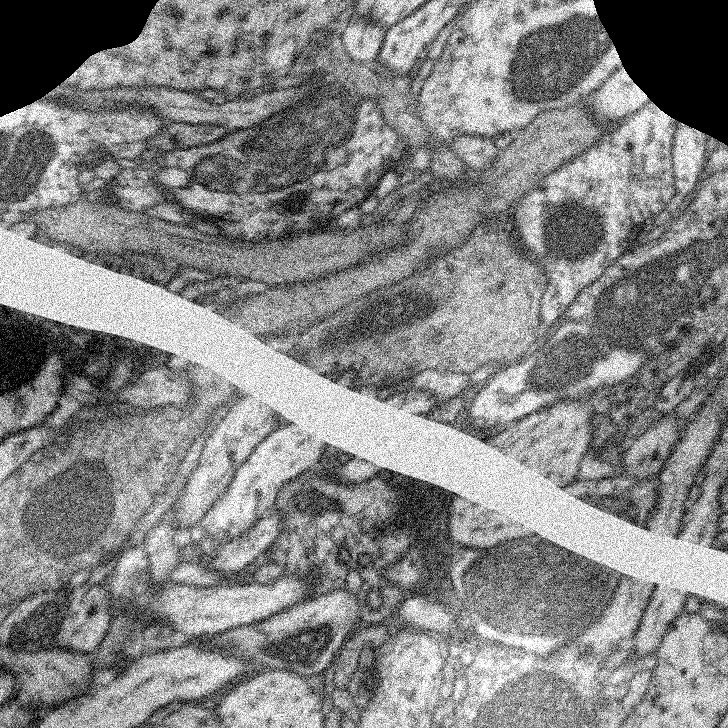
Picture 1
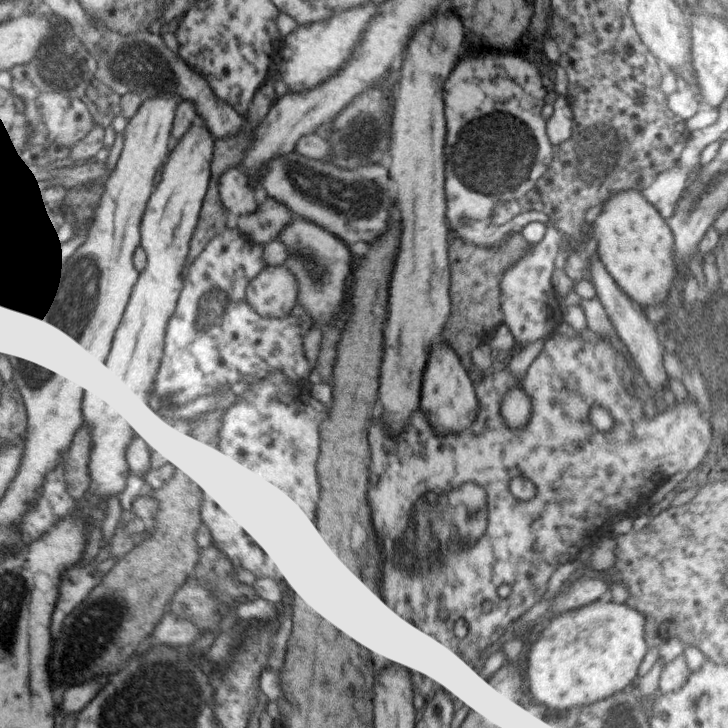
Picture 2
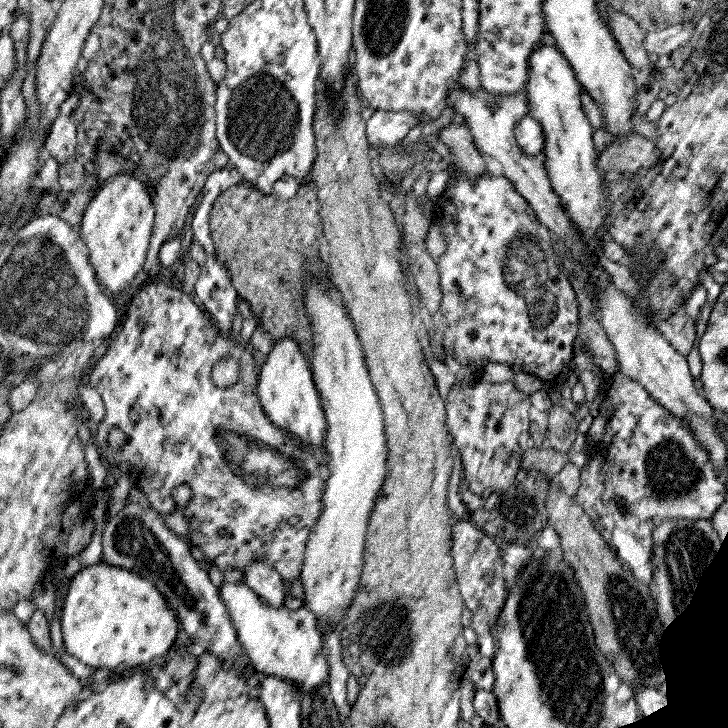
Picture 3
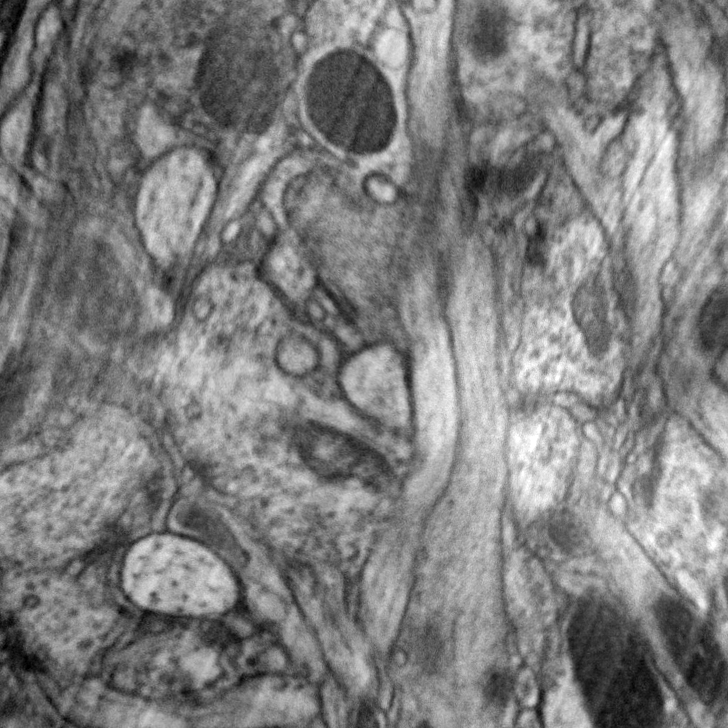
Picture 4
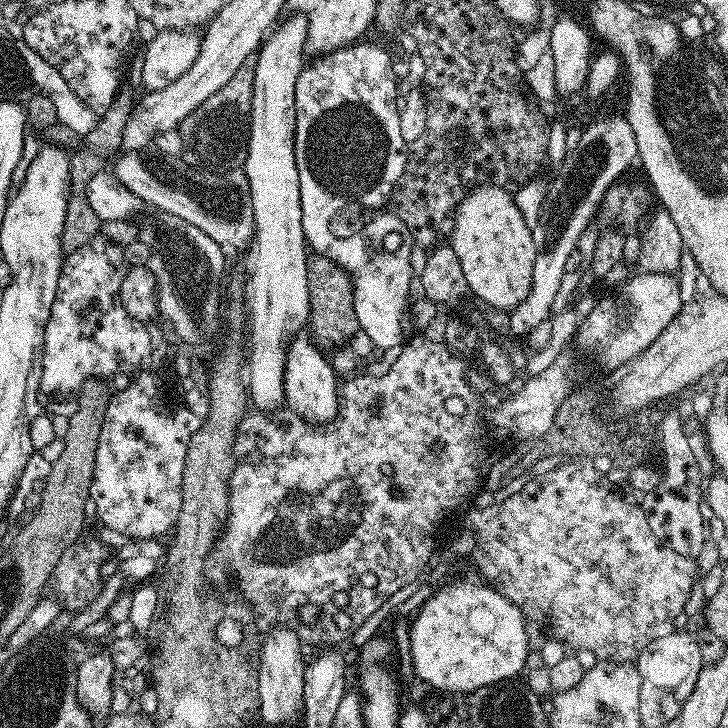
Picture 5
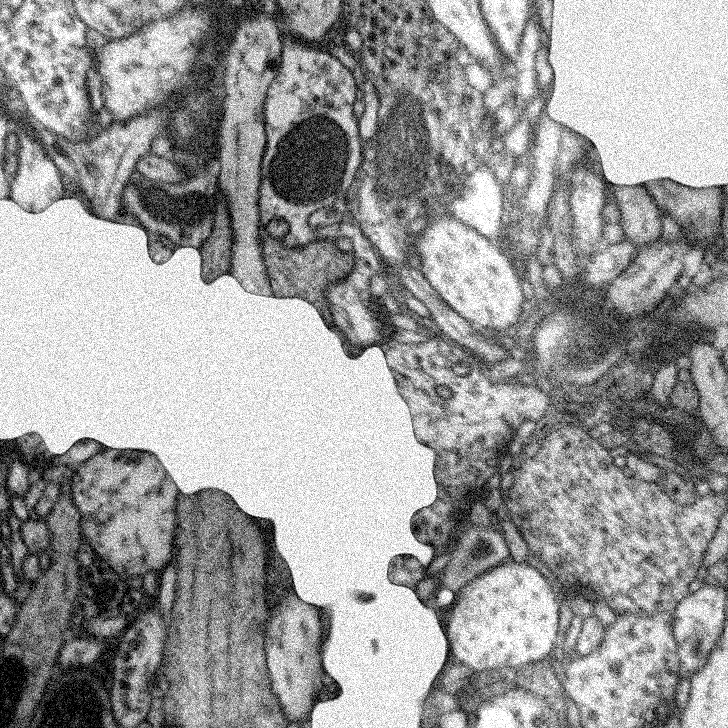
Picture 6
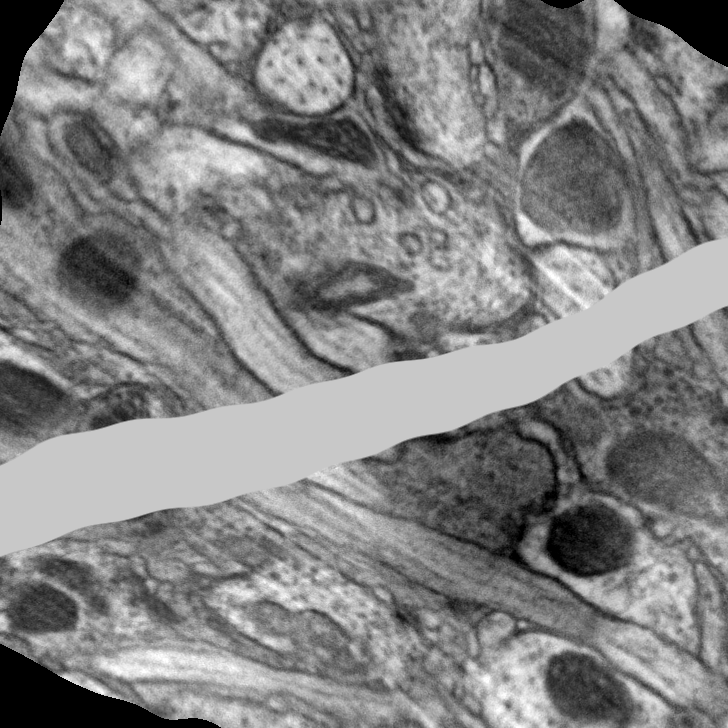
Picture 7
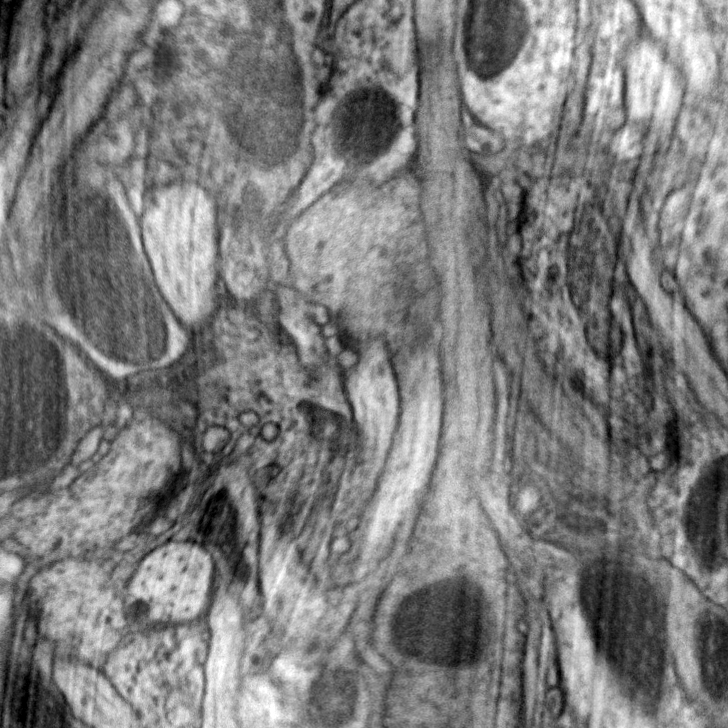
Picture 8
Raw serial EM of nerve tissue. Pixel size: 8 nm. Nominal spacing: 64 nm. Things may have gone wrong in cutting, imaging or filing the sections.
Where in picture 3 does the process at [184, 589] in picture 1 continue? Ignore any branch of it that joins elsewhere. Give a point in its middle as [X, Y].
[284, 643]

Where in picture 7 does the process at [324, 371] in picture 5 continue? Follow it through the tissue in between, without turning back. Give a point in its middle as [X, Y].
[357, 344]

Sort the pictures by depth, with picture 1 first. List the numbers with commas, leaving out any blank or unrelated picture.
1, 8, 7, 3, 4, 6, 2, 5

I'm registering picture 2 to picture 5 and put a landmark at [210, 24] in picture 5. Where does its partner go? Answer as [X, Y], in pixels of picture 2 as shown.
[358, 26]

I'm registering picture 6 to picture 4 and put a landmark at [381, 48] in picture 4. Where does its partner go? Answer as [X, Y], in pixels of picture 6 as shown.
[289, 110]

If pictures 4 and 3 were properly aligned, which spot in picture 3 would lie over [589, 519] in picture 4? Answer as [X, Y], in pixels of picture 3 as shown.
[540, 494]

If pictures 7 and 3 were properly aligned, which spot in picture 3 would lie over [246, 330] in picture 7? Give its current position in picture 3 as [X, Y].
[359, 485]

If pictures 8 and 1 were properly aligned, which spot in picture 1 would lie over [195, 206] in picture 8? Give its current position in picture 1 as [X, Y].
[573, 415]

